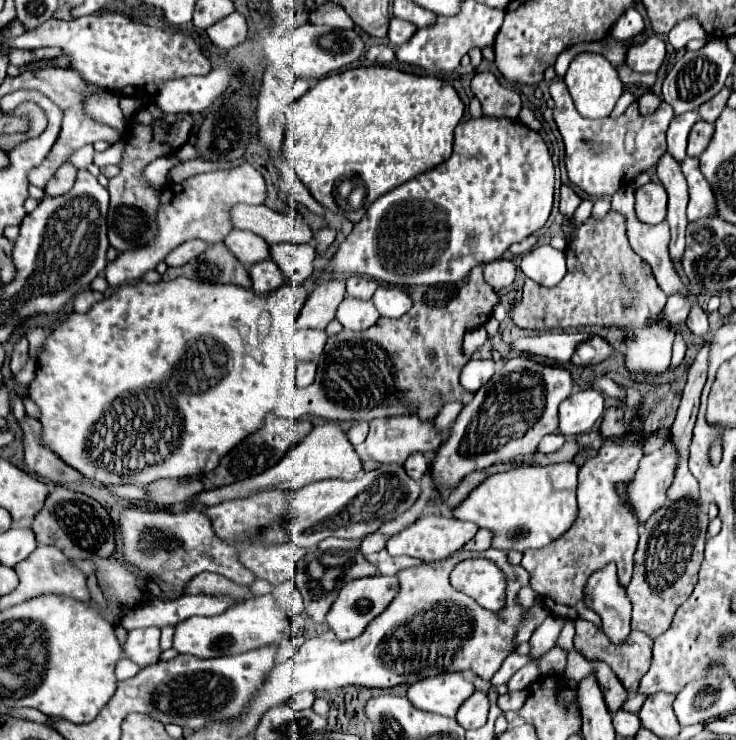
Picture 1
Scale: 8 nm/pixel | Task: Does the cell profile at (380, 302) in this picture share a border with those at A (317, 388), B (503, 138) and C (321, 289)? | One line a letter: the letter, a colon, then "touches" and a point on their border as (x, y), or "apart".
A: touches (398, 317)
B: touches (393, 285)
C: apart

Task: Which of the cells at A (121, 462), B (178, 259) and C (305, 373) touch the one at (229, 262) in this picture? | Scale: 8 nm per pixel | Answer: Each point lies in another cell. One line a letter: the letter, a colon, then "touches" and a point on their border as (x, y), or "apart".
A: touches (207, 282)
B: touches (190, 259)
C: apart

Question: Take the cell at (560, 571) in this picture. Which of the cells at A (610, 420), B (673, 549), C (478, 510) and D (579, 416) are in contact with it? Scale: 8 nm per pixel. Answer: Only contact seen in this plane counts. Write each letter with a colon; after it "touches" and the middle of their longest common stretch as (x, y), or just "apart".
A: touches (613, 437)
B: touches (633, 555)
C: touches (571, 526)
D: apart

